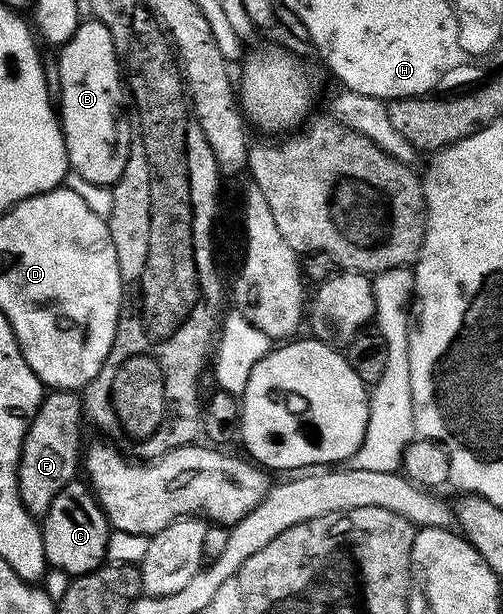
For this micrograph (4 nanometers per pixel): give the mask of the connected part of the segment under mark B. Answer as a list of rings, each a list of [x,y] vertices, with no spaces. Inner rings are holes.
[[[83,19],[58,52],[61,99],[57,103],[57,116],[67,148],[67,164],[77,175],[89,179],[89,183],[114,186],[129,159],[131,122],[113,35],[109,35],[105,23]]]

